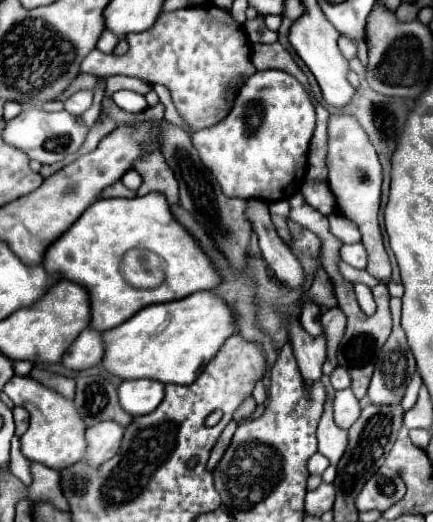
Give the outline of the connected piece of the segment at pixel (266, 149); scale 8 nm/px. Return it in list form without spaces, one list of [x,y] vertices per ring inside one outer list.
[[[269,69],[251,75],[237,91],[229,115],[219,125],[193,133],[193,145],[227,197],[279,201],[289,199],[293,193],[297,193],[305,181],[303,177],[307,171],[307,149],[313,129],[315,109],[309,101],[307,89],[303,89],[303,85],[293,75]]]

